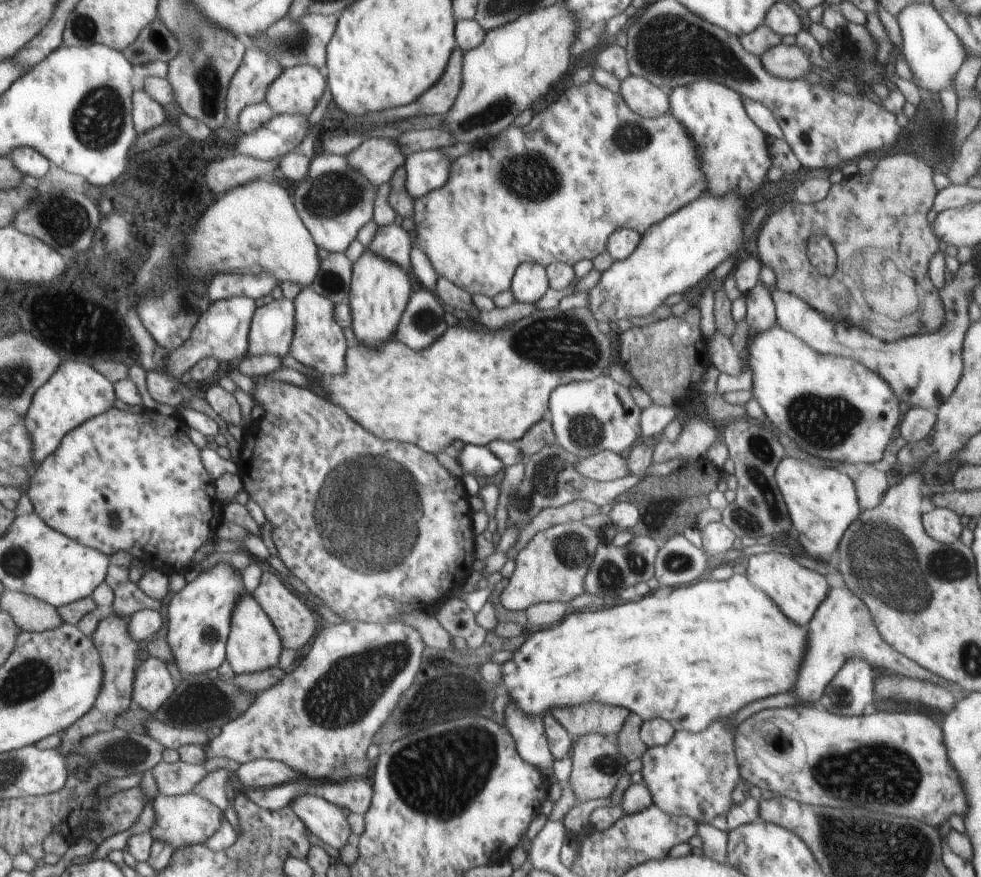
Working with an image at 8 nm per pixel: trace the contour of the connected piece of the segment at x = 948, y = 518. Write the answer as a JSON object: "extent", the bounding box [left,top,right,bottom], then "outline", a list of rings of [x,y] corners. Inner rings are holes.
{"extent":[922,507,964,544],"outline":[[[935,507],[934,510],[922,515],[924,530],[930,538],[944,544],[960,541],[964,527],[960,520],[961,515],[953,510]]]}

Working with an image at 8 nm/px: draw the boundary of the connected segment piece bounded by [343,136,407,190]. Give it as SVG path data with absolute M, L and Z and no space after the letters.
M386 136L368 138L343 157L354 170L360 170L366 180L376 186L376 190L390 181L397 168L404 167L407 158L398 142Z

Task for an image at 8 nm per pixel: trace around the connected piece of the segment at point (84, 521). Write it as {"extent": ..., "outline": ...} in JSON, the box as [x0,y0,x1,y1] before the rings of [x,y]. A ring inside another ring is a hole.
{"extent":[28,407,223,577],"outline":[[[112,407],[108,412],[98,415],[96,418],[90,418],[66,434],[58,448],[37,466],[36,472],[31,476],[28,494],[30,502],[34,505],[34,513],[38,514],[50,528],[58,530],[64,536],[68,536],[84,546],[92,546],[96,550],[102,550],[104,554],[110,555],[122,550],[122,552],[130,553],[144,564],[150,565],[152,569],[158,569],[171,577],[187,573],[192,565],[196,564],[193,562],[194,554],[202,548],[202,545],[210,542],[216,534],[216,530],[223,520],[223,505],[218,501],[215,481],[211,480],[206,472],[200,458],[200,450],[186,434],[186,427],[178,415],[166,416],[166,414],[160,414],[160,412],[150,409],[144,409],[143,412],[126,412],[126,410]],[[114,516],[118,518],[116,526],[112,524]]]}

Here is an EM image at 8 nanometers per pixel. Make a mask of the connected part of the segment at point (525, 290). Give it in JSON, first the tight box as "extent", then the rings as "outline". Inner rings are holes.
{"extent":[511,262,549,304],"outline":[[[524,262],[516,268],[511,281],[514,301],[524,304],[536,303],[549,289],[545,267],[536,262]]]}

